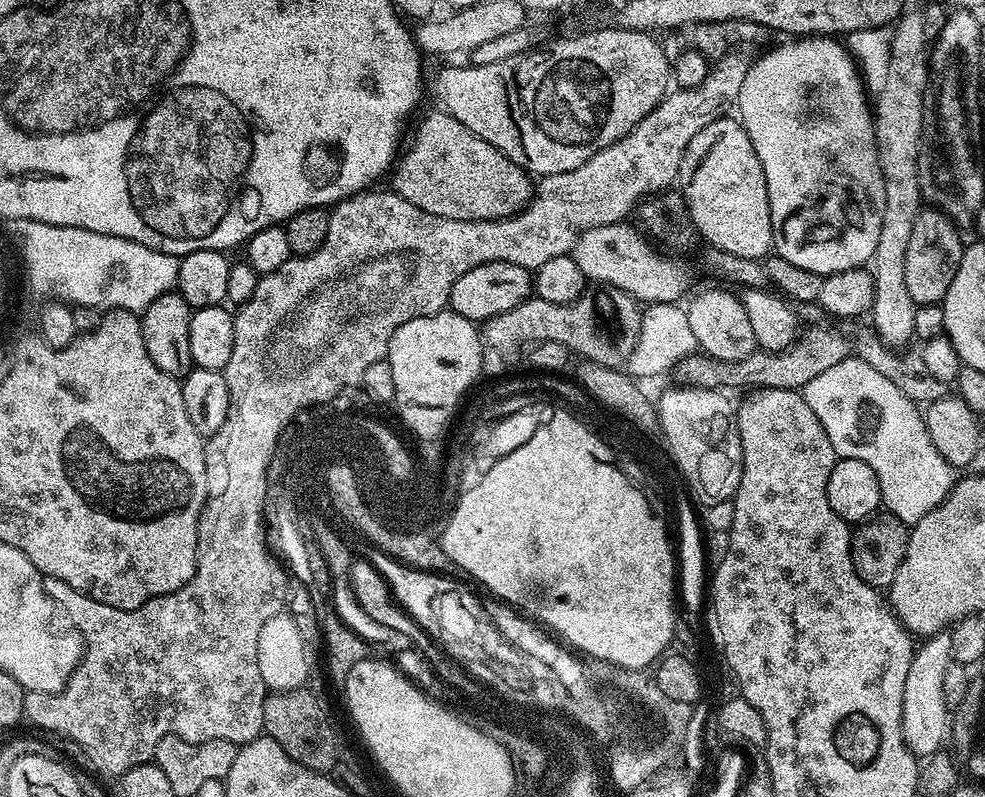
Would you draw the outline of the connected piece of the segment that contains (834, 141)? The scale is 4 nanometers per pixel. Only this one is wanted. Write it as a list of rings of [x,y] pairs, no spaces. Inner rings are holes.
[[[808,34],[803,38],[792,38],[787,42],[789,44],[780,44],[777,48],[769,50],[765,56],[760,56],[756,61],[751,61],[748,64],[748,73],[742,78],[742,86],[739,94],[736,95],[736,103],[734,105],[735,111],[738,113],[738,119],[742,127],[746,130],[746,134],[750,138],[750,143],[754,146],[754,154],[758,154],[758,158],[762,162],[762,174],[766,174],[766,194],[768,195],[768,202],[770,204],[770,222],[772,223],[772,247],[775,255],[786,258],[786,262],[794,262],[794,266],[802,266],[802,270],[810,270],[814,274],[826,277],[835,272],[842,270],[850,270],[851,268],[863,268],[871,261],[874,250],[878,246],[878,230],[882,230],[882,218],[880,217],[880,209],[882,207],[882,197],[884,195],[884,176],[880,172],[880,159],[876,153],[876,125],[873,124],[874,112],[870,107],[869,101],[866,99],[866,88],[862,83],[861,74],[858,71],[857,65],[854,63],[853,57],[850,55],[849,49],[843,43],[841,45],[839,39],[833,38],[828,34]]]

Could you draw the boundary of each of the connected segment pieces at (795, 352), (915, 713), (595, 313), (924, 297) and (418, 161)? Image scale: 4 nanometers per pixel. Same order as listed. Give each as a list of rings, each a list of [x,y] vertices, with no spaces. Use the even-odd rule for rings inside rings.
[[[816,322],[809,323],[808,329],[801,331],[792,344],[777,352],[757,350],[741,360],[719,360],[707,354],[693,354],[684,357],[674,369],[675,383],[691,388],[773,388],[774,390],[802,390],[818,374],[830,370],[830,366],[838,366],[838,362],[849,359],[854,352],[851,339],[839,336],[828,328],[819,328]]]
[[[945,630],[937,636],[929,636],[923,641],[924,644],[915,649],[910,662],[910,674],[906,674],[906,690],[902,690],[902,734],[908,744],[908,749],[917,758],[927,758],[936,755],[945,747],[946,737],[950,732],[950,705],[946,698],[942,698],[942,678],[946,674],[949,664],[953,663],[952,632]]]
[[[607,286],[593,288],[596,288],[593,292],[591,290],[581,292],[569,304],[555,304],[539,298],[523,300],[518,306],[514,306],[502,314],[492,316],[489,320],[483,321],[483,343],[489,349],[497,348],[500,352],[512,352],[515,350],[516,344],[535,346],[542,342],[558,342],[562,346],[566,346],[569,353],[576,355],[577,352],[577,357],[592,360],[594,363],[601,364],[604,367],[619,369],[627,361],[630,350],[634,350],[634,342],[638,338],[638,330],[640,329],[642,308],[633,296],[626,294],[622,290]]]
[[[921,207],[914,218],[914,228],[910,230],[910,242],[906,245],[906,290],[910,290],[910,298],[917,306],[922,304],[940,304],[950,290],[950,282],[954,282],[954,274],[964,257],[965,241],[960,241],[961,229],[952,223],[950,217],[939,208]]]
[[[442,110],[435,111],[426,115],[417,124],[412,144],[405,153],[403,151],[399,155],[390,174],[390,177],[392,176],[391,189],[398,193],[399,196],[406,198],[412,205],[418,206],[419,209],[426,210],[428,214],[435,214],[442,218],[454,218],[455,220],[505,220],[508,216],[515,216],[517,212],[523,212],[534,195],[534,187],[532,188],[533,177],[525,169],[519,168],[510,158],[506,158],[506,154],[502,154],[497,148],[490,146],[490,142],[478,138],[465,124],[458,122],[453,116],[449,116]]]

